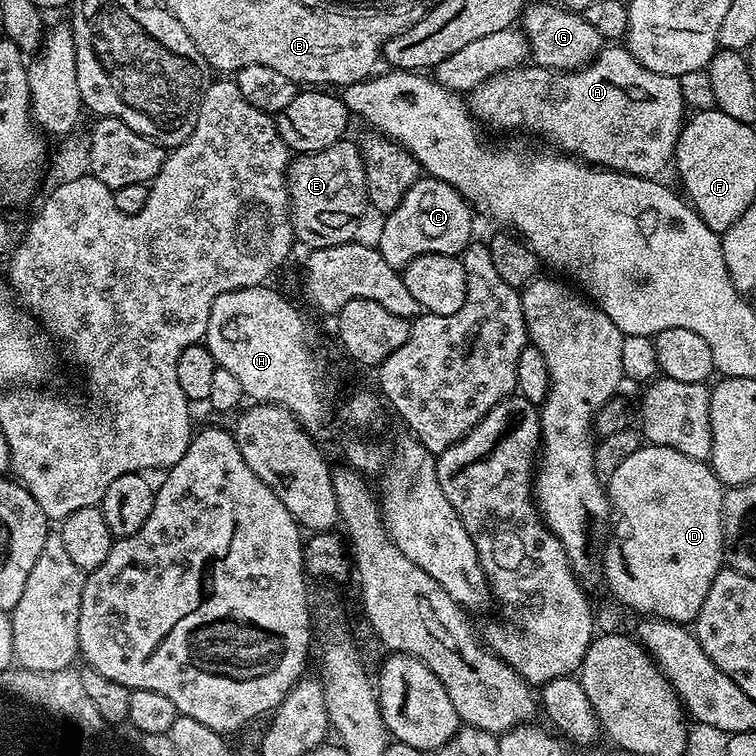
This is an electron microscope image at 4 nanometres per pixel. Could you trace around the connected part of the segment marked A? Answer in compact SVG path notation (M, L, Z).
M605 46L601 48L598 55L585 68L578 68L575 72L552 72L548 68L541 68L539 66L528 67L521 66L500 72L497 76L492 76L486 82L482 82L476 88L473 88L470 93L471 115L485 125L487 125L486 123L493 124L494 127L505 128L508 132L516 132L519 128L524 132L533 132L534 135L541 136L544 140L549 140L552 143L549 145L553 149L559 150L561 153L575 159L582 160L585 164L590 164L597 168L607 168L609 172L625 172L631 176L656 178L661 175L659 172L667 164L669 167L673 163L676 154L676 143L686 119L684 99L682 98L682 90L680 89L680 82L677 77L654 74L654 70L646 70L646 66L642 66L642 62L635 60L628 52L627 47L624 46Z

